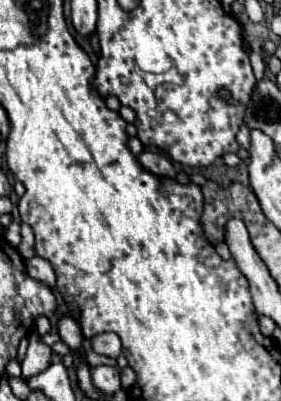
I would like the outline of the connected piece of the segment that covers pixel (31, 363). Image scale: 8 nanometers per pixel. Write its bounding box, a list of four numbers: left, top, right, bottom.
[22,333,52,379]

